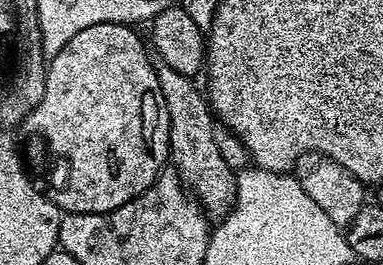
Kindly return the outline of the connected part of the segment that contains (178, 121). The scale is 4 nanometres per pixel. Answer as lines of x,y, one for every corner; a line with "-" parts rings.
156,64
158,74
158,86
162,86
162,98
166,102
166,114
168,115
168,150
170,164
180,176
180,182
188,189
197,204
209,217
223,218
228,215
232,202
236,198
236,172
234,168
224,161
220,153
220,144
216,141
216,132
212,129
214,116
210,111
210,105
205,93
196,85
197,81
186,74
178,74
178,70
170,70
170,66

